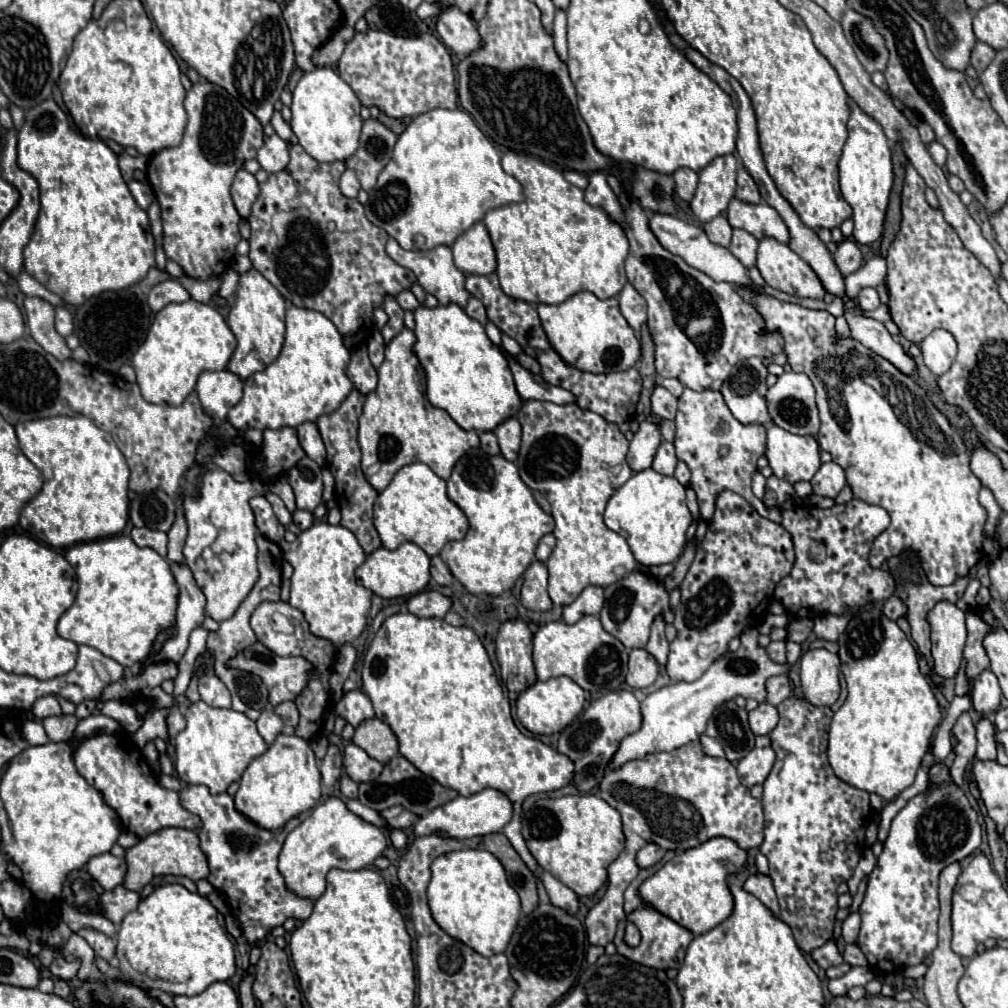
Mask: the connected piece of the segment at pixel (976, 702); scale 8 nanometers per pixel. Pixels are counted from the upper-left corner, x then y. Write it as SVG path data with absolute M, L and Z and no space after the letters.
M984 671L974 679L972 705L980 717L986 717L1000 707L1000 685L992 671Z

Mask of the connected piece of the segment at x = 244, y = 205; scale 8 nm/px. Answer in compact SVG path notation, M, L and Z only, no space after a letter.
M240 169L232 183L232 199L242 219L250 215L250 207L258 197L258 181L246 169Z

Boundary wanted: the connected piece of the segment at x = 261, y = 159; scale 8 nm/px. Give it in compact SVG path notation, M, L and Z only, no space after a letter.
M278 135L268 137L268 141L258 149L256 155L258 163L266 173L278 173L288 165L288 143L282 141Z

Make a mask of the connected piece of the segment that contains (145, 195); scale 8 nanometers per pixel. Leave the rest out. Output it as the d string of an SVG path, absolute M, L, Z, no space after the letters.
M136 179L128 181L128 189L130 189L132 197L136 199L136 203L138 203L142 209L148 209L148 205L150 205L150 201L152 201L152 193L150 193L150 189L148 189L144 183L136 181Z

